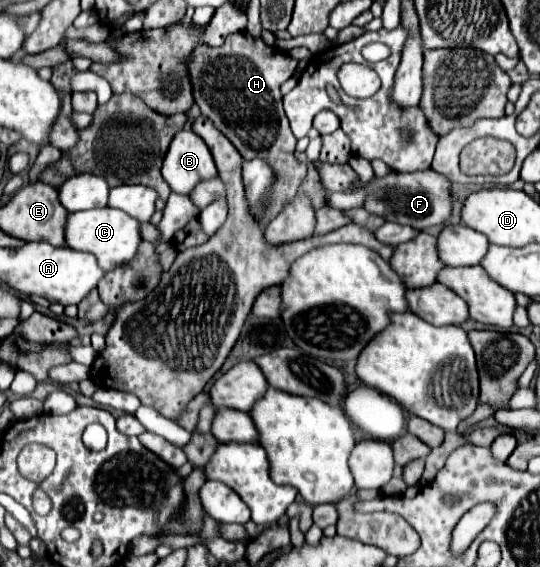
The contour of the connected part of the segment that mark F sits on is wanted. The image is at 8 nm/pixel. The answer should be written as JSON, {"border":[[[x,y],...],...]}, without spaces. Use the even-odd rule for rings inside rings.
{"border":[[[432,168],[424,172],[388,172],[384,178],[374,176],[366,188],[364,210],[376,214],[388,222],[398,222],[402,226],[412,226],[416,230],[424,230],[436,224],[444,224],[452,212],[450,200],[450,180],[436,174]]]}

